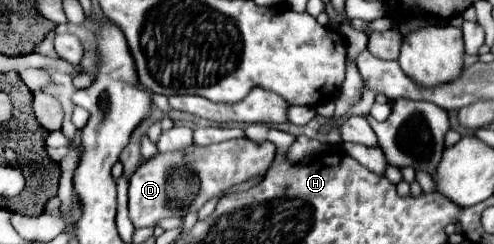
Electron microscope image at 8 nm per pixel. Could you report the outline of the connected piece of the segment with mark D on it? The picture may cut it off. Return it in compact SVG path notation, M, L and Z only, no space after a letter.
M229 139L215 145L191 145L179 151L157 153L135 169L129 179L129 217L135 227L157 227L165 217L185 217L197 213L209 199L221 197L233 185L263 177L277 153L271 141L253 143L251 139Z

